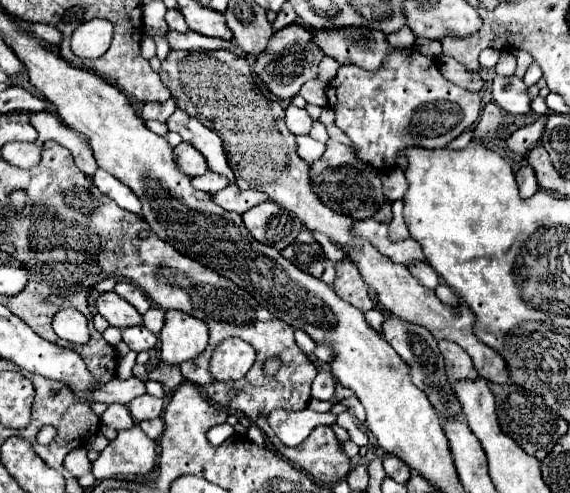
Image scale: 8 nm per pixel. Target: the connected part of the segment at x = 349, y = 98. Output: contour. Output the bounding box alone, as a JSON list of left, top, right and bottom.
[327,49,481,171]

